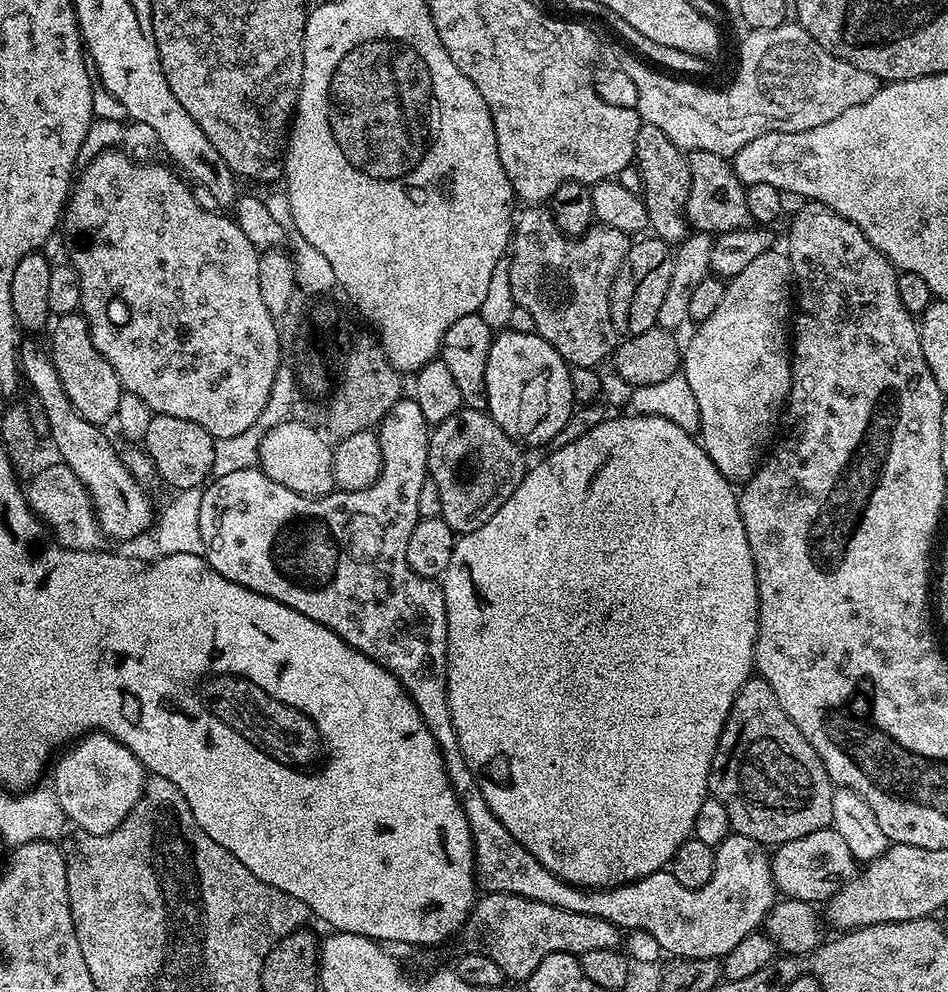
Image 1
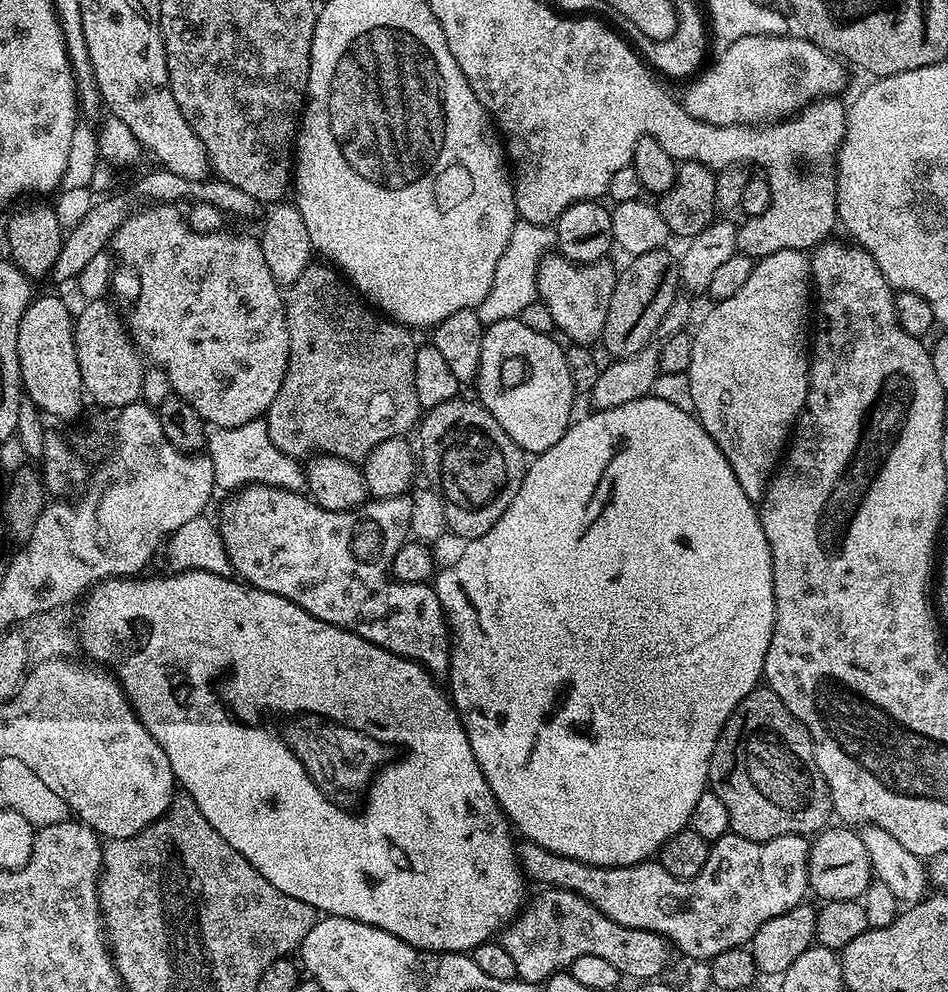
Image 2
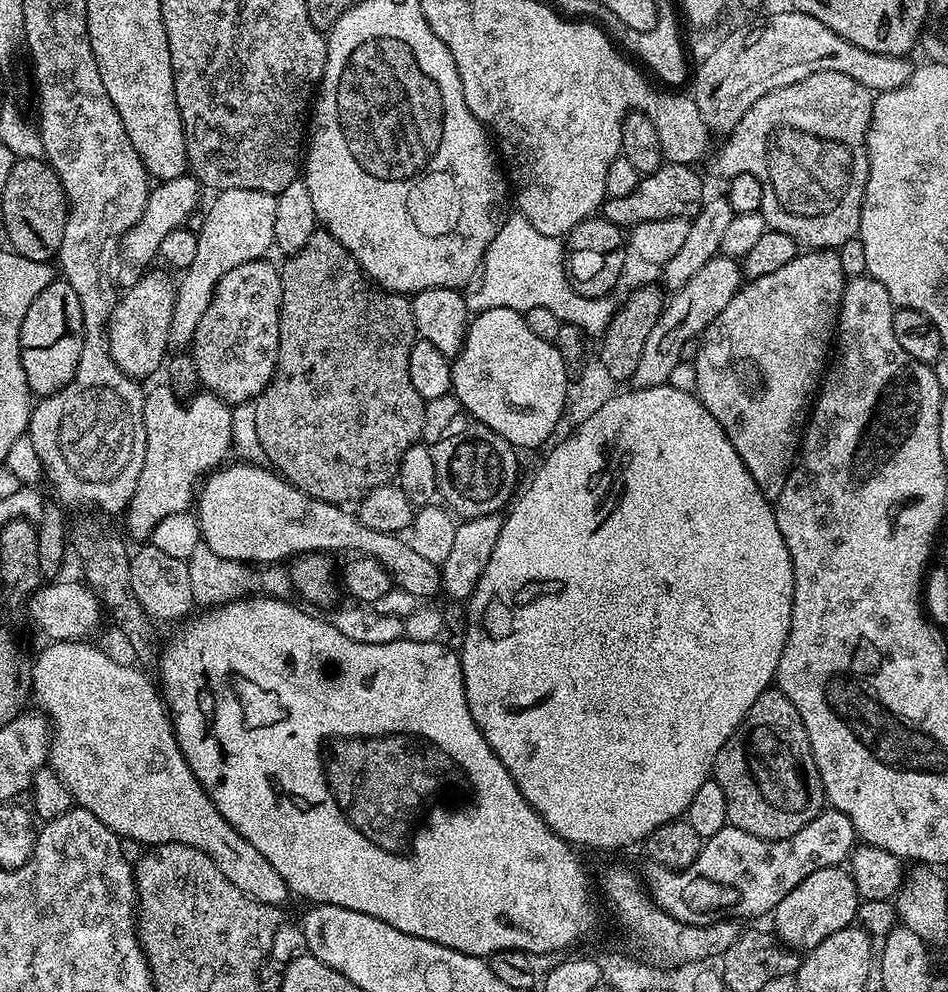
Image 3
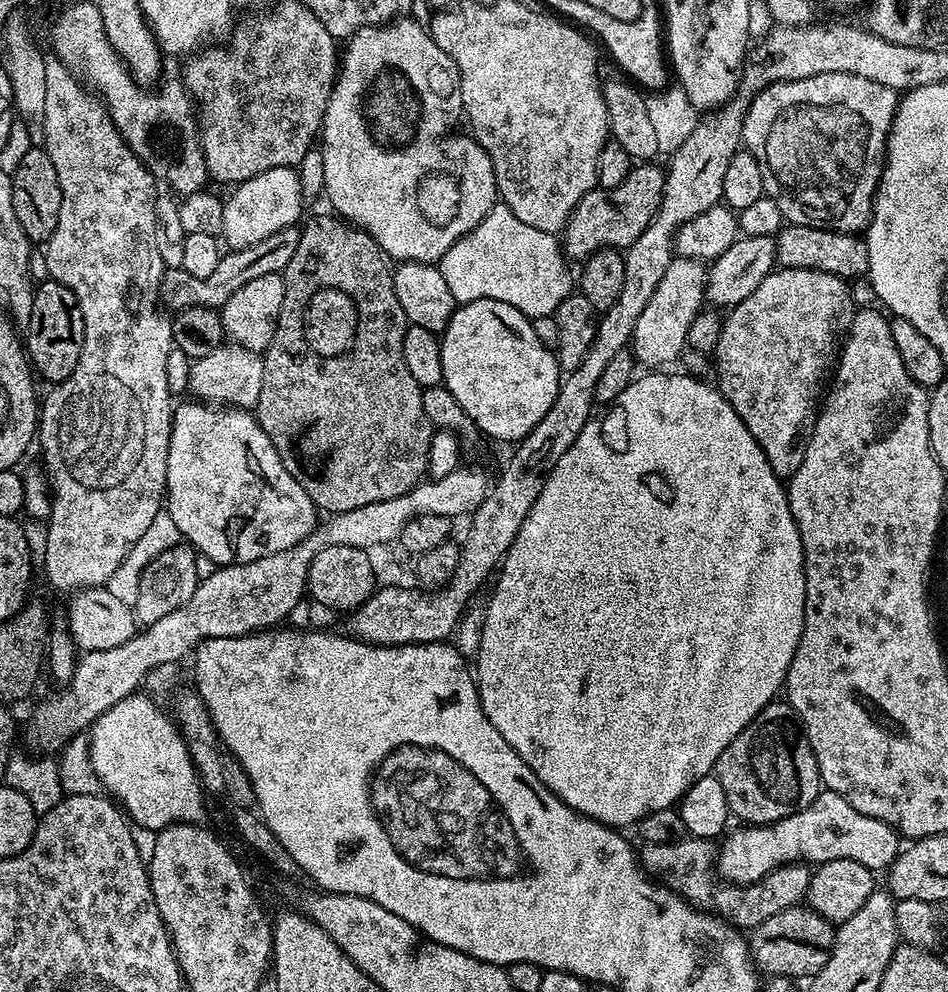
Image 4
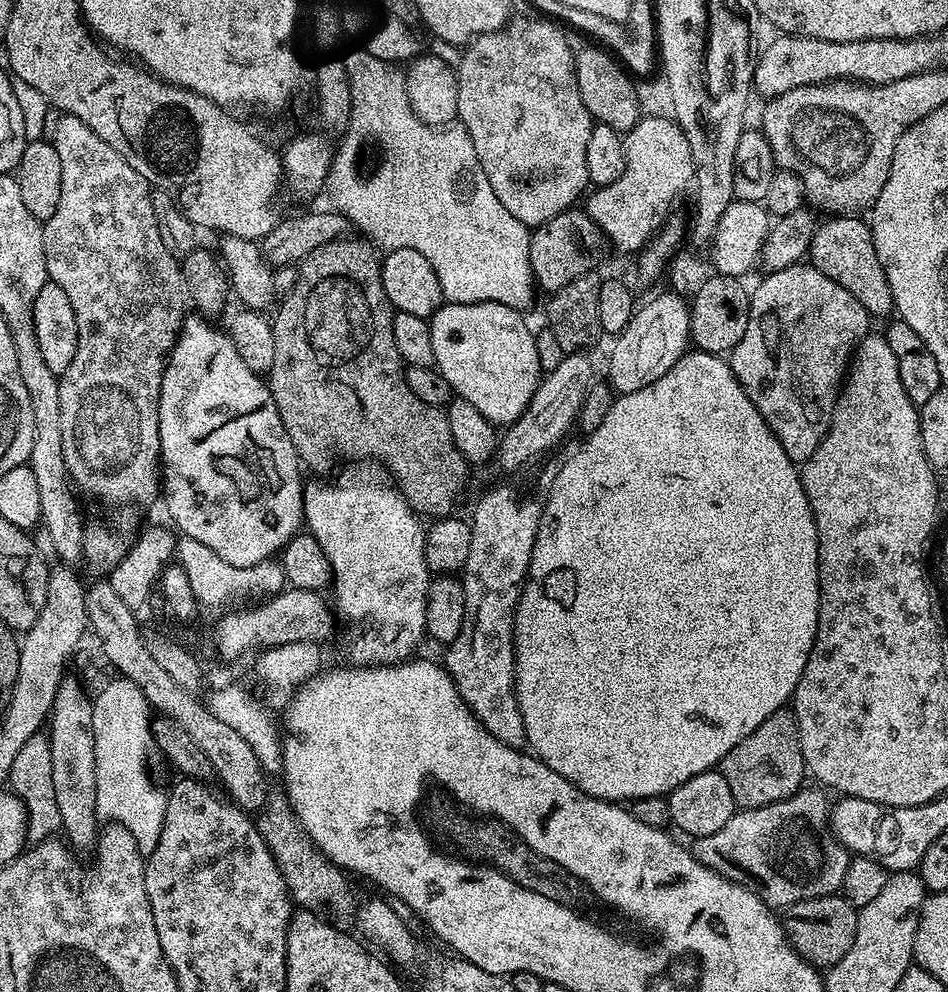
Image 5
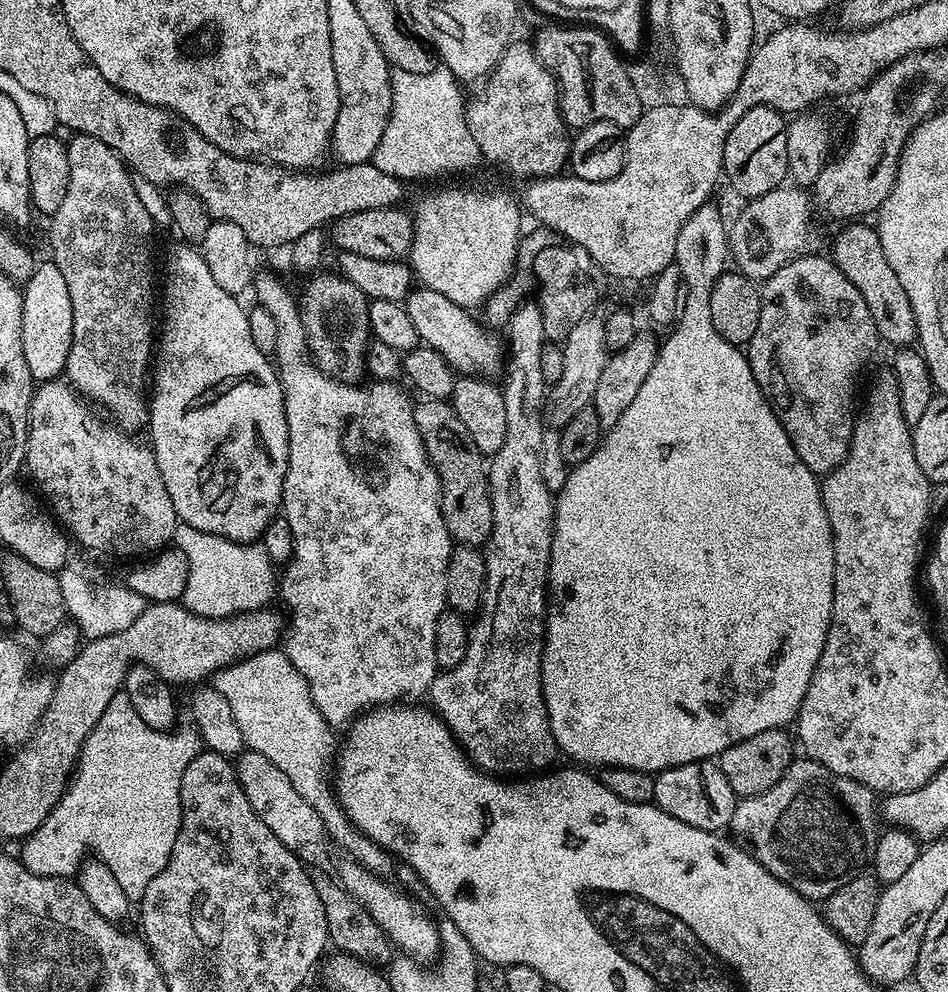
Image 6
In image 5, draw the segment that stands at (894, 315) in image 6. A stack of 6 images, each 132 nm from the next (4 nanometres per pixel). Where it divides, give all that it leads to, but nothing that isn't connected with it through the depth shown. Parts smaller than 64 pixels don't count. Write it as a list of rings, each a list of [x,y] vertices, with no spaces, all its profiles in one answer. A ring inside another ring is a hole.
[[[840,214],[821,223],[810,242],[807,259],[826,278],[838,282],[842,290],[850,290],[858,302],[867,310],[869,317],[893,315],[896,303],[890,290],[890,282],[886,282],[886,270],[882,270],[882,262],[878,262],[878,250],[874,250],[874,238],[867,219],[856,214]]]

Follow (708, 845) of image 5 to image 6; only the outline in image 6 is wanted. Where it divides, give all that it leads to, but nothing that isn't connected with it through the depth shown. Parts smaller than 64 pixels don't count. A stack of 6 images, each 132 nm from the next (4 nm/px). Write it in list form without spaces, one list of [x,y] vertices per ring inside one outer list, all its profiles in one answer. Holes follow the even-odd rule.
[[[796,758],[793,759],[791,766],[786,770],[786,774],[782,774],[782,778],[778,778],[778,782],[774,782],[774,786],[770,786],[770,790],[766,790],[757,796],[743,797],[743,799],[737,803],[736,809],[734,810],[734,818],[730,825],[730,836],[744,851],[752,855],[761,866],[766,870],[770,870],[770,874],[774,874],[774,878],[786,882],[786,886],[790,886],[795,892],[802,894],[808,900],[823,902],[827,900],[830,894],[834,894],[834,890],[846,886],[852,879],[861,875],[861,873],[869,867],[872,853],[876,850],[876,841],[878,839],[876,820],[878,824],[877,793],[871,792],[866,786],[862,786],[842,774],[834,774],[834,770],[826,770],[826,766],[822,766],[816,760],[809,760],[807,758],[801,758],[800,760],[800,758]]]

